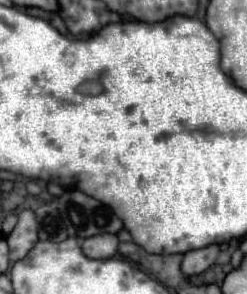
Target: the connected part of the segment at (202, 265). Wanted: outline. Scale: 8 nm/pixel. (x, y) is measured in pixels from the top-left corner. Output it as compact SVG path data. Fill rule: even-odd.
M207 246L207 248L201 248L201 250L191 250L191 252L185 254L185 258L181 262L181 272L187 278L195 276L195 274L201 274L209 266L215 264L217 256L219 256L219 246Z

